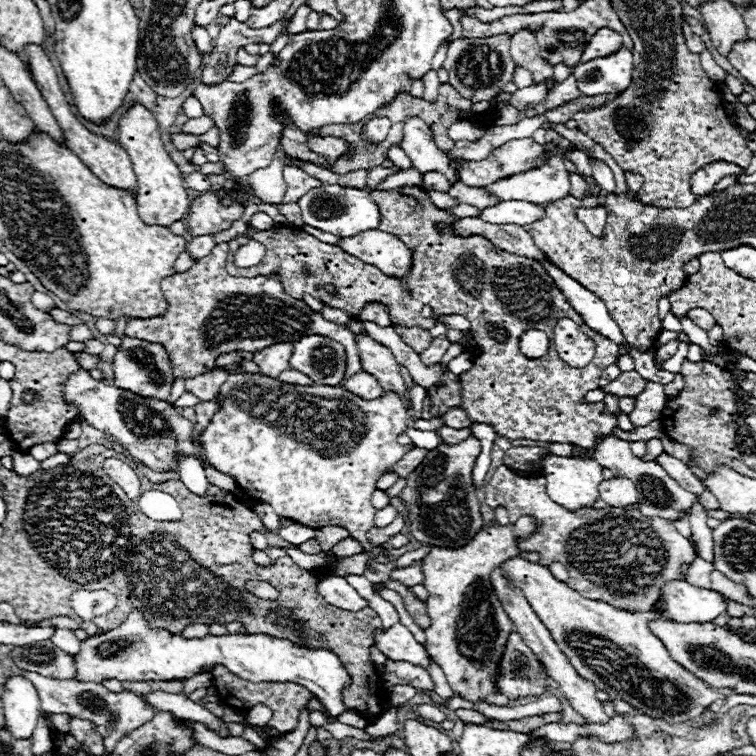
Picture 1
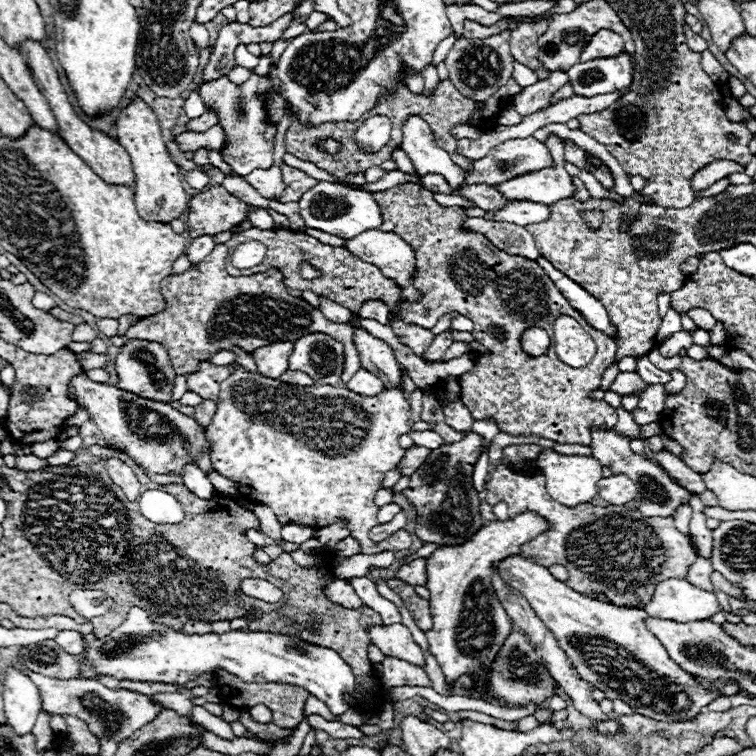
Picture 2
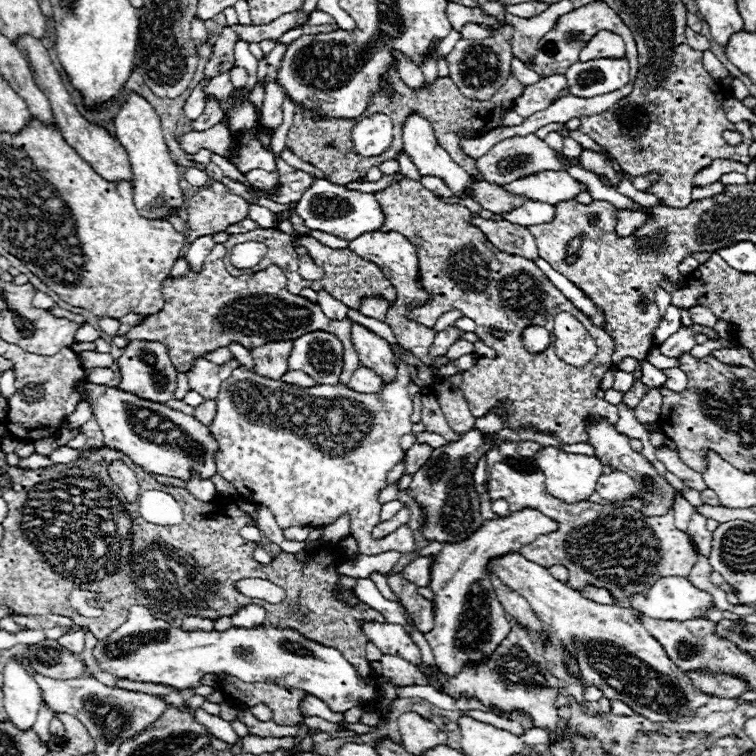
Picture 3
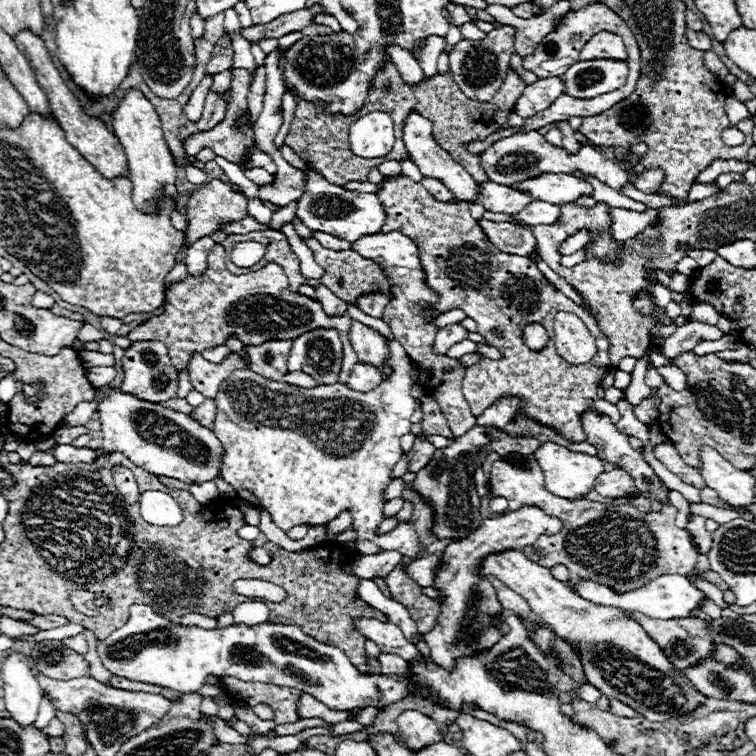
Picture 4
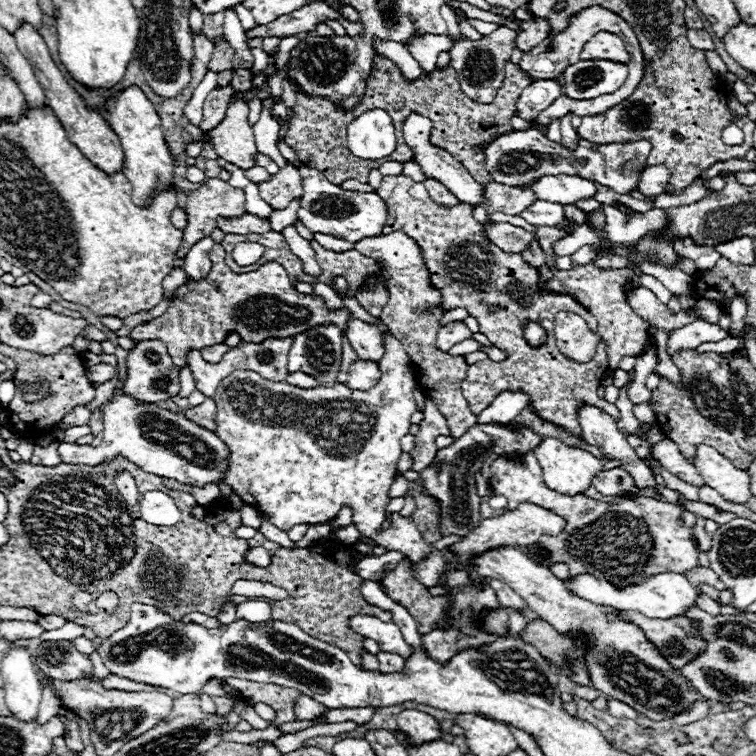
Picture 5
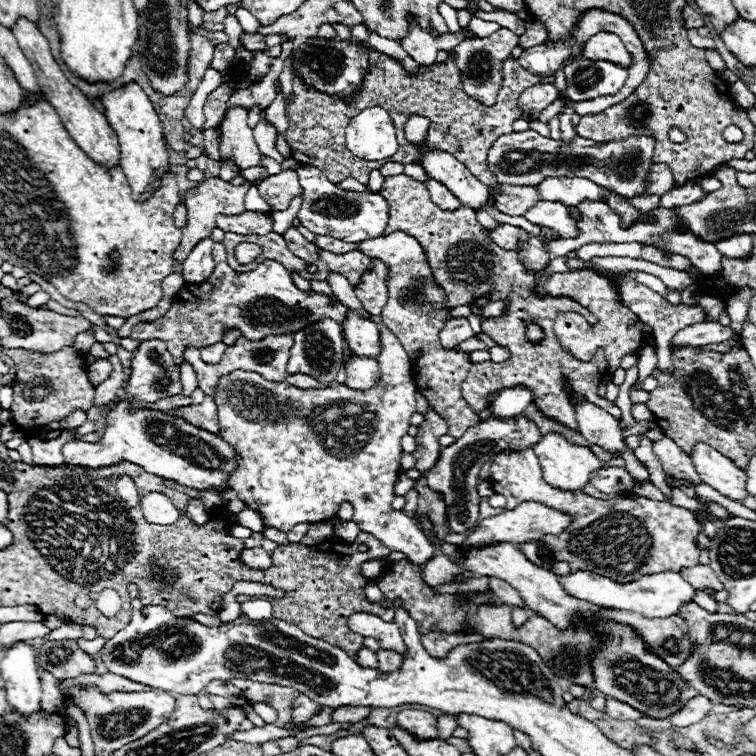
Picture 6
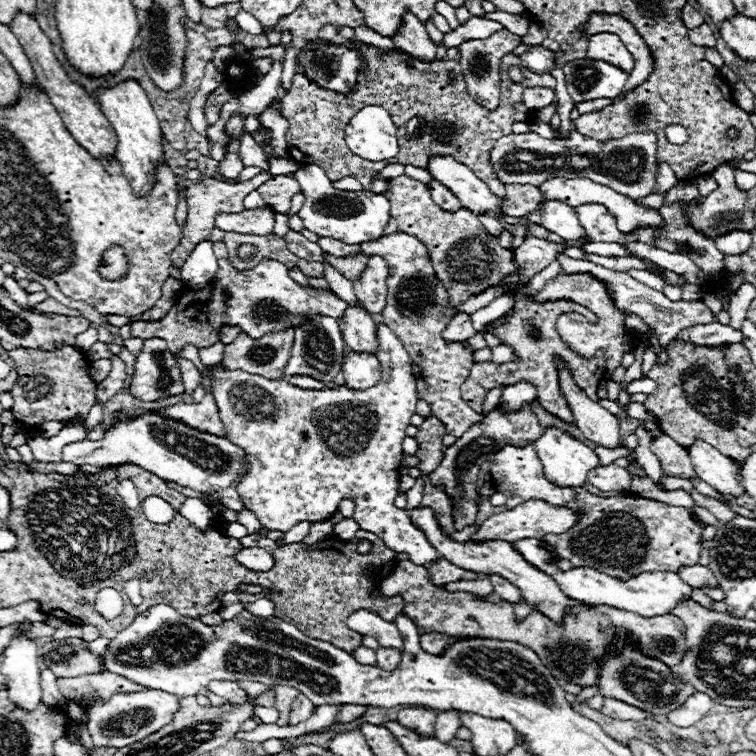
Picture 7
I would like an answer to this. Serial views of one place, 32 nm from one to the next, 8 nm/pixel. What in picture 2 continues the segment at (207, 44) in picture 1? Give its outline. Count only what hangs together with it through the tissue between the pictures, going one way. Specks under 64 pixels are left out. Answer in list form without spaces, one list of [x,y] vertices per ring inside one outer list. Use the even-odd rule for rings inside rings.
[[[194,22],[192,24],[192,40],[196,42],[196,46],[198,48],[204,48],[204,46],[212,46],[210,44],[210,36],[208,36],[208,30],[202,26],[202,24],[198,24],[198,22]]]

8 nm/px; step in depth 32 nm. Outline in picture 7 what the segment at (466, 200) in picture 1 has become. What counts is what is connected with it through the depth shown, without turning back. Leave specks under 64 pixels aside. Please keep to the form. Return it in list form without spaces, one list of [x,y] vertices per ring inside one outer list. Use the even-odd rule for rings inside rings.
[[[530,184],[506,186],[506,198],[500,198],[500,210],[508,216],[526,216],[542,202],[540,190]]]

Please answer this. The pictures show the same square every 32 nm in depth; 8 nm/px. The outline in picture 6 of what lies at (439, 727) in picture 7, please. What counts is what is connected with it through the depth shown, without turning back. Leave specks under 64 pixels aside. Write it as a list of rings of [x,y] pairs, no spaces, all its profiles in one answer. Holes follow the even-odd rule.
[[[440,716],[438,718],[438,724],[442,724],[442,740],[450,738],[452,736],[452,730],[458,726],[456,716]]]

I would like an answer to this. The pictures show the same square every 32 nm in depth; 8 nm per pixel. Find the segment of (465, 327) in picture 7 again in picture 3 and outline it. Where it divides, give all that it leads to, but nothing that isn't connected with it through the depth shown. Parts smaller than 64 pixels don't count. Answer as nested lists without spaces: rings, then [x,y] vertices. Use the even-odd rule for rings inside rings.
[[[448,326],[446,330],[438,332],[438,334],[436,334],[436,338],[434,338],[432,350],[430,350],[432,358],[440,358],[440,356],[444,356],[444,354],[446,354],[446,350],[448,350],[456,340],[458,340],[458,336],[460,336],[460,334],[462,334],[462,330],[454,328],[454,326]]]

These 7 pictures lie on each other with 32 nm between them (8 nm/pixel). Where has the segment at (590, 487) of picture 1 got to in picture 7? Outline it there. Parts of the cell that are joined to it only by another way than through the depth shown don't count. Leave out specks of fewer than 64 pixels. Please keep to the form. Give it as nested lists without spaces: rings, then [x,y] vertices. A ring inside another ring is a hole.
[[[548,428],[534,442],[534,450],[542,460],[544,476],[560,486],[584,486],[588,470],[600,466],[592,448],[556,428]]]

